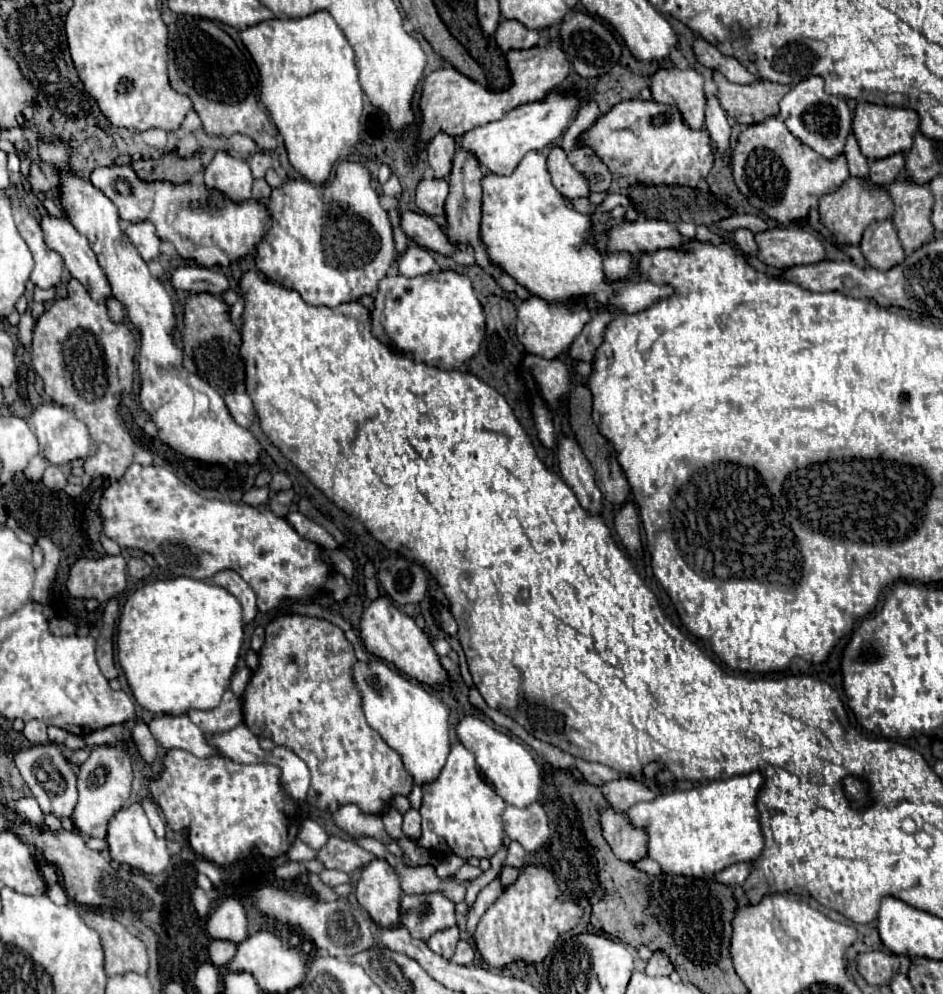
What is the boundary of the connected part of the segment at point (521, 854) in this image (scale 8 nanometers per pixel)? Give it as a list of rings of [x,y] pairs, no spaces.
[[[515,841],[507,847],[507,857],[505,863],[507,867],[515,867],[515,869],[523,869],[527,865],[527,853],[525,849],[521,849],[521,845],[517,845]]]

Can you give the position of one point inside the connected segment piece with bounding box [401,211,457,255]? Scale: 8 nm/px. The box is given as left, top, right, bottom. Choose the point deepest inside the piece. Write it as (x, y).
(423, 230)

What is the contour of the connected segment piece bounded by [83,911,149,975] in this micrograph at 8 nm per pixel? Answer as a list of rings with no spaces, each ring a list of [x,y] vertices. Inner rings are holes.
[[[87,911],[83,919],[89,927],[97,929],[101,935],[107,975],[119,975],[119,973],[129,973],[129,971],[139,973],[139,975],[147,973],[149,969],[147,947],[139,937],[131,935],[125,925],[97,911]]]

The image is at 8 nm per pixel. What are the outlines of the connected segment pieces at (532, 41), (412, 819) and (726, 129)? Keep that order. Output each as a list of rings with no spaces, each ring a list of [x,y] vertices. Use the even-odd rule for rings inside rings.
[[[501,21],[497,33],[495,33],[497,45],[503,51],[511,51],[511,49],[531,49],[539,43],[539,33],[537,31],[529,31],[527,27],[523,27],[519,21]]]
[[[409,809],[405,815],[403,815],[403,833],[409,835],[409,837],[419,837],[421,833],[421,815],[417,809]]]
[[[709,95],[707,97],[707,119],[705,119],[705,127],[711,135],[711,141],[715,143],[715,149],[719,153],[729,153],[731,149],[731,127],[727,123],[727,115],[721,109],[717,97]]]

